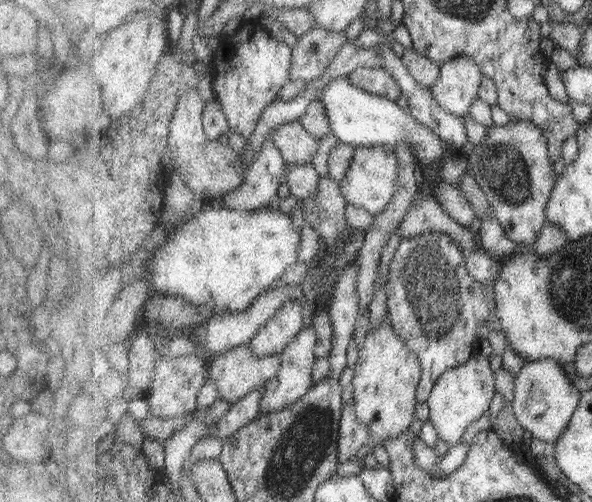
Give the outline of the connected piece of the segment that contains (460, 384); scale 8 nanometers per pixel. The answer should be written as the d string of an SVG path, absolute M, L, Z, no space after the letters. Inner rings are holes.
M476 355L469 362L448 370L435 383L430 397L427 399L429 420L439 433L439 437L448 446L459 444L463 440L465 430L479 420L485 412L489 412L491 400L495 396L495 375L497 371L489 366L489 359L484 355Z

